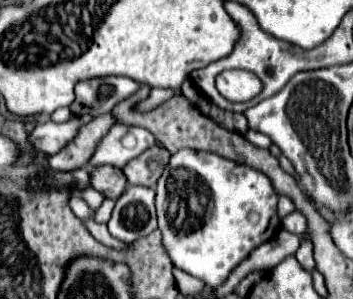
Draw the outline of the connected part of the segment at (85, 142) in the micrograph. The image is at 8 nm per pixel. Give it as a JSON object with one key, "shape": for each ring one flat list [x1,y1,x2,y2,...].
{"shape":[[112,113,94,117,88,125,84,125,76,137,76,141,72,141,72,145,68,145,68,149,62,149,60,153,52,155,48,159,48,167,56,169,56,171,74,171,80,167,86,167,94,149,98,147,100,139,110,131,112,125,116,125,116,117]]}

